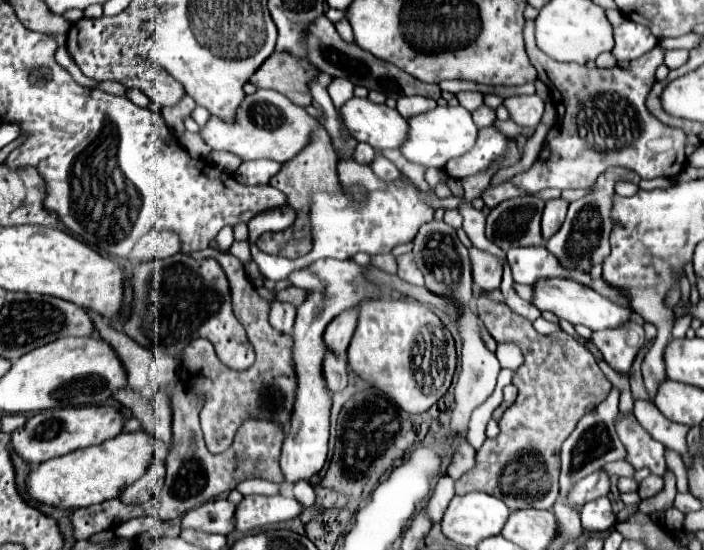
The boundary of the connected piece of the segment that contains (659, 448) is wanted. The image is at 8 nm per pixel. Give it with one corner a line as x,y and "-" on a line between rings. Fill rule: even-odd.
619,413
617,421
615,421
615,429
617,429
621,443
627,449
625,461
635,471
647,467
657,477
665,475
665,471
667,471
665,447
659,441
655,441
653,437
649,437
649,433
645,429
641,429
641,425
633,417
633,413

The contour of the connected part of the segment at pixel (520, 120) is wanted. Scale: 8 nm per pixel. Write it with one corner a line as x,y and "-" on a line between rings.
537,93
509,97
509,99
505,99
503,105
509,109
511,119
523,127
537,127
537,123
543,117
543,109
545,109
545,105

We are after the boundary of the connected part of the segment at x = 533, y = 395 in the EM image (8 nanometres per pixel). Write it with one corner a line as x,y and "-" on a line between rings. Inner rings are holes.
485,297
477,299
477,313
487,331
493,335
497,343
513,341
521,347
525,355
525,363
517,369
517,375
513,377
513,385
519,389
519,395
515,403
503,413
499,427
501,433
495,439
487,439
483,447
477,451
477,465
461,477
461,481
455,483
455,493
465,495
475,489
483,489
483,493
489,493
493,497
499,497
507,503
509,509
551,509
555,505
557,493
557,479
559,479
559,451
561,443
571,435
571,431
577,427
579,419
589,413
597,403
601,403
611,383
601,373
601,369
595,363
595,357
587,347
577,343
567,333
559,331
553,335
539,335
533,329
531,321
525,321
525,317
513,313
505,303
495,303
-
523,455
539,455
547,475
551,477
551,493
527,493
531,489
507,489
503,485
503,475
509,463
517,461

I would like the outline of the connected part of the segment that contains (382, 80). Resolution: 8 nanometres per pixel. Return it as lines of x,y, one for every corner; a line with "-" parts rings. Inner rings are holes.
323,15
319,17
311,27
309,27
309,35
307,35
307,49
309,49
309,59
313,61
313,65
317,69
321,69
323,73
331,75
331,77
345,77
349,79
353,85
361,85
367,87
369,91
379,91
379,93
391,93
385,97
391,99
399,99
405,95
423,95
423,97
431,97
431,99
439,99
441,97
441,89
437,85
431,83
421,83
415,77
411,77
409,73
401,71
399,67
377,59
375,55
363,51
361,47
357,47
355,43
347,43
339,37
335,25

